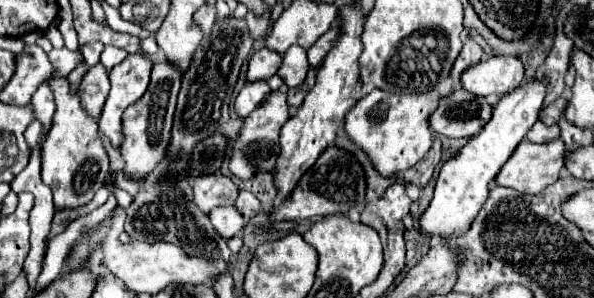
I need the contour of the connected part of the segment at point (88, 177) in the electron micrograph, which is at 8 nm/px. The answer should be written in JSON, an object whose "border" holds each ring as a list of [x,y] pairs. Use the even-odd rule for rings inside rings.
{"border":[[[51,81],[55,93],[55,115],[47,139],[41,145],[41,179],[53,191],[57,209],[87,205],[109,173],[109,159],[97,121],[81,105],[79,93],[71,93],[69,81]]]}

